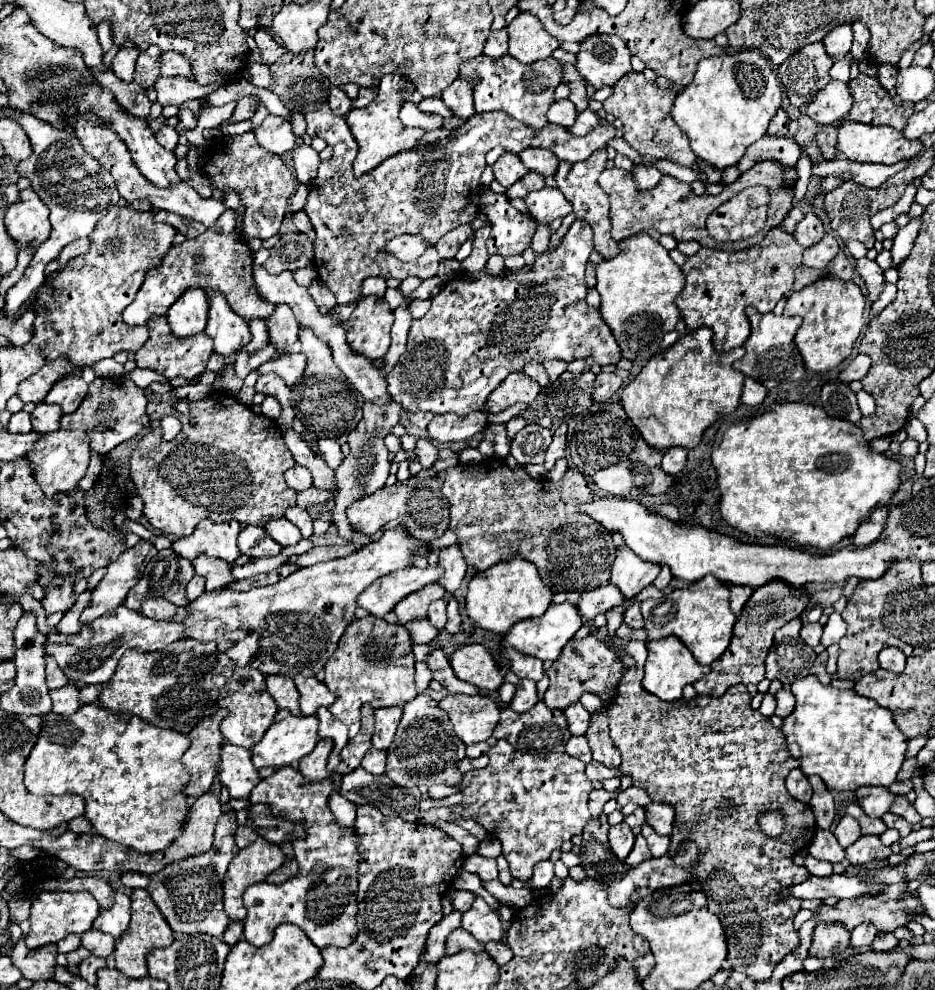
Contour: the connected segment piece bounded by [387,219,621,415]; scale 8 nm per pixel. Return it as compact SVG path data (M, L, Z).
M577 219L563 237L563 243L555 251L547 251L537 257L531 269L525 267L515 273L509 271L503 277L489 277L485 271L475 275L461 273L457 279L449 281L443 291L433 297L427 313L411 323L407 351L387 375L393 399L409 411L467 415L483 411L493 389L497 389L513 371L521 371L531 359L537 363L543 359L563 359L567 363L575 359L593 359L599 365L617 363L621 359L621 351L617 349L617 341L609 325L605 325L601 313L585 301L585 265L591 251L593 229L587 221Z

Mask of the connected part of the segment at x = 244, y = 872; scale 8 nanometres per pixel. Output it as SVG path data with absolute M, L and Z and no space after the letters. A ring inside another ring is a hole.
M259 837L233 857L223 879L223 903L229 919L233 921L245 919L247 911L241 899L243 891L253 883L265 881L267 875L273 873L283 861L285 855L279 849L279 845L273 845L263 837Z

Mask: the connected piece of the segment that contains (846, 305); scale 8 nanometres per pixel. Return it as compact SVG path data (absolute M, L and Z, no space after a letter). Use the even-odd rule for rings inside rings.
M837 277L819 279L799 293L789 295L785 303L785 315L799 315L803 319L795 335L795 345L809 371L831 371L851 355L853 343L863 329L863 309L865 297L861 289L853 281L843 281Z

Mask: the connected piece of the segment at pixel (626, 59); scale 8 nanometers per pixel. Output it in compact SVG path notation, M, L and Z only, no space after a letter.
M593 35L581 43L575 67L587 85L613 87L631 71L631 53L619 37Z

